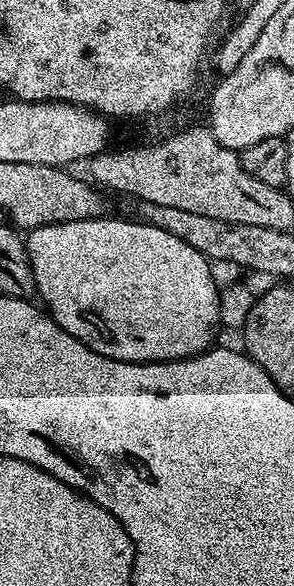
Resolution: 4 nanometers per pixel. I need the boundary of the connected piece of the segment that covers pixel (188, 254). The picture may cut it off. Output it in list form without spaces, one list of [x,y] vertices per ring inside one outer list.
[[[88,219],[87,221],[67,221],[59,225],[43,225],[39,229],[28,232],[27,246],[29,249],[29,260],[31,269],[35,273],[36,294],[41,295],[40,302],[44,310],[53,316],[53,320],[59,324],[71,337],[83,341],[87,349],[99,353],[103,357],[111,357],[115,361],[124,363],[166,363],[169,359],[189,359],[193,355],[202,355],[203,352],[214,346],[217,335],[217,327],[221,322],[221,291],[213,280],[213,271],[210,260],[200,255],[187,241],[175,237],[158,227],[152,227],[150,223],[136,221],[132,223],[129,219]]]

